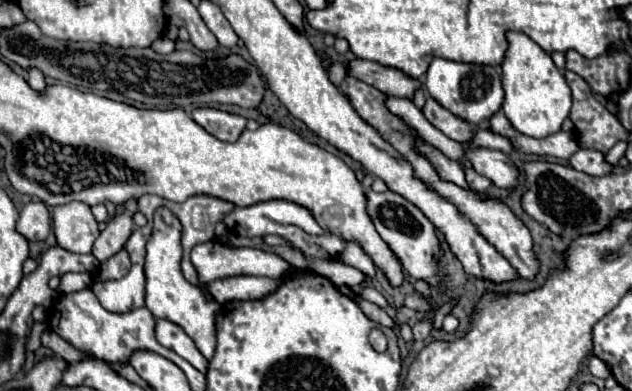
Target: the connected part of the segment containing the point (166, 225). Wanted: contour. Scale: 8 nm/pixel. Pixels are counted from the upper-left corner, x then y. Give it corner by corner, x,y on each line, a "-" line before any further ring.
159,208
155,212
155,226
147,246
145,258
145,276
147,276
147,296
145,306
155,318
165,318
179,324
197,344
201,354
209,360
215,350
215,312
217,302
209,302
199,286
187,282
181,274
181,222
173,216
171,210

